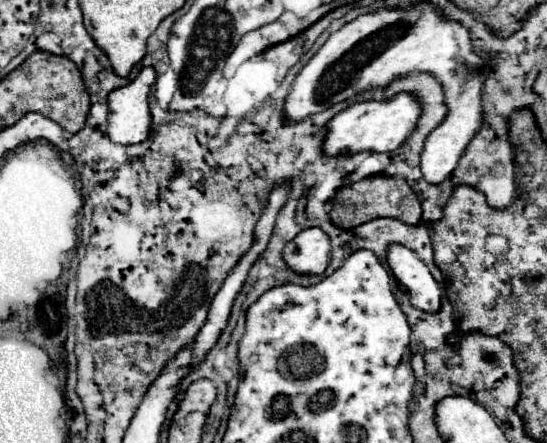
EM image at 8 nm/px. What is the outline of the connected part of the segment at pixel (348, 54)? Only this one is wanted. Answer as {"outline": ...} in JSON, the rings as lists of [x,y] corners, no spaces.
{"outline":[[[423,2],[411,10],[385,8],[361,16],[329,36],[291,84],[285,98],[283,122],[297,124],[333,104],[349,100],[359,92],[385,88],[393,80],[401,78],[401,74],[429,70],[429,74],[437,74],[437,80],[445,90],[445,106],[449,106],[449,114],[425,140],[421,172],[429,184],[441,184],[453,172],[465,146],[481,128],[481,64],[483,60],[471,50],[471,36],[467,28],[455,22],[445,22],[431,4]]]}

